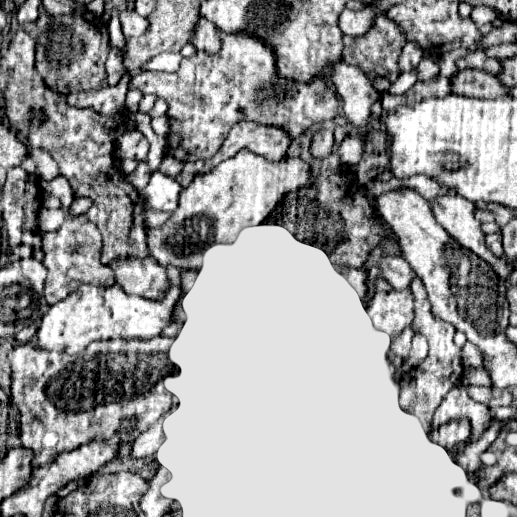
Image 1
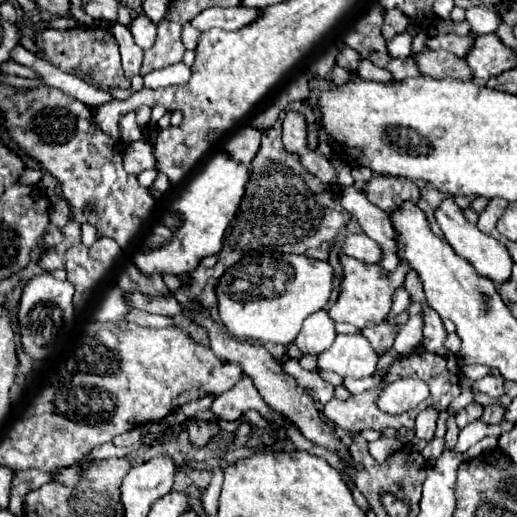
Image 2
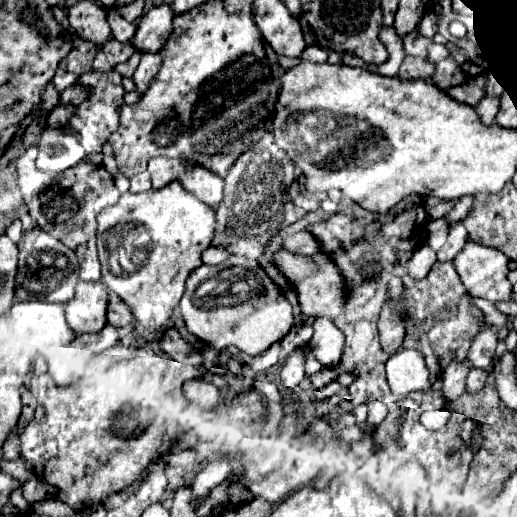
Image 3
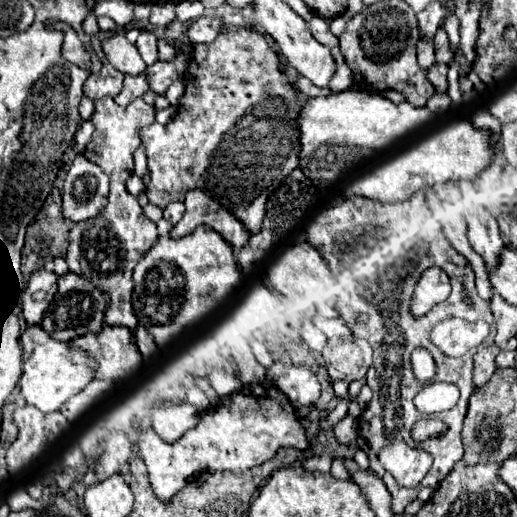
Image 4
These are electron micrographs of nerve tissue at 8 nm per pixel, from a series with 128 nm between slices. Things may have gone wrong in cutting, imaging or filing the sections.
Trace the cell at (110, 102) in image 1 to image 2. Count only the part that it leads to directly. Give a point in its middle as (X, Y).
(130, 131)

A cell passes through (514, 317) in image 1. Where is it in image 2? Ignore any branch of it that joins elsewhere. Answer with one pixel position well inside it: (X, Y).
(508, 292)

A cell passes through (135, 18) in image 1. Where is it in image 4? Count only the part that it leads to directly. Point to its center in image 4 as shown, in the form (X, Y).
(148, 43)

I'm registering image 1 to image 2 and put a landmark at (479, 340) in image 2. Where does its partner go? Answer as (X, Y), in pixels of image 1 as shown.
(485, 345)

